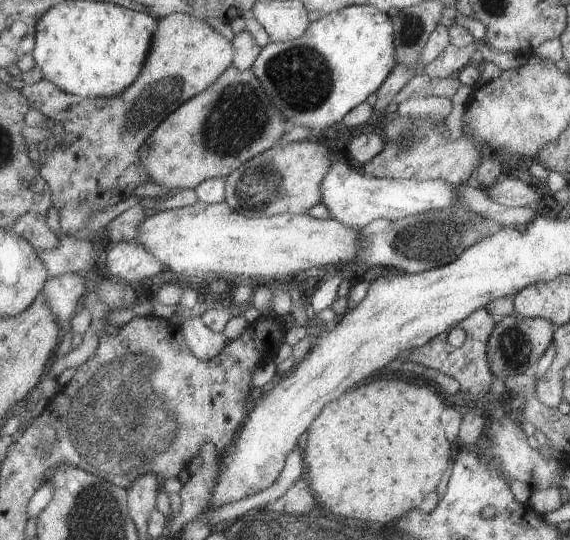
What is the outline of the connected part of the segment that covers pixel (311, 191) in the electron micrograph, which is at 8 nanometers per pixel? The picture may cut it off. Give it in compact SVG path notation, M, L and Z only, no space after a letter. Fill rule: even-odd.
M313 137L268 148L224 177L224 201L240 215L306 214L320 201L319 183L329 170L329 151Z

